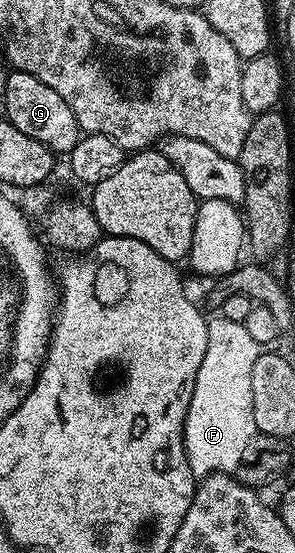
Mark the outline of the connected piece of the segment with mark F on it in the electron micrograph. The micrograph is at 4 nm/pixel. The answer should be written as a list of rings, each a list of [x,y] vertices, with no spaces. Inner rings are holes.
[[[217,314],[215,318],[208,319],[206,357],[202,357],[202,369],[198,369],[198,377],[194,385],[194,397],[190,397],[190,409],[186,413],[186,421],[184,422],[184,448],[188,454],[188,464],[192,472],[196,474],[197,480],[200,481],[217,473],[235,472],[237,465],[242,461],[242,453],[246,453],[246,445],[250,445],[250,441],[258,434],[254,425],[254,405],[250,401],[250,376],[254,370],[254,361],[258,361],[258,357],[262,354],[262,344],[254,341],[254,337],[250,337],[250,333],[244,328],[243,323],[226,321],[226,317],[222,314]]]

